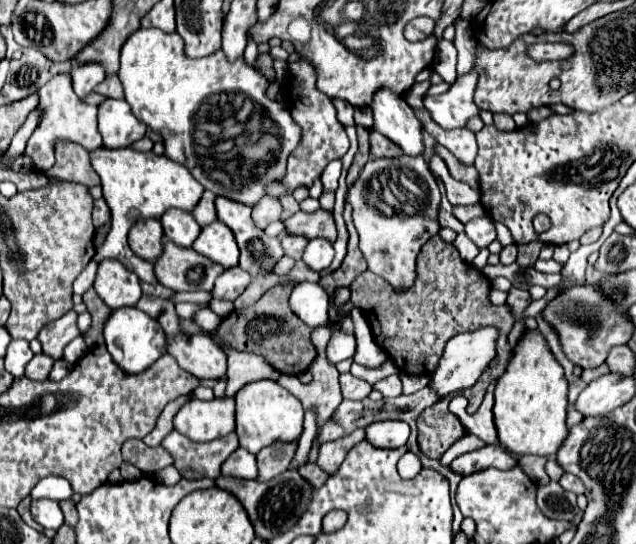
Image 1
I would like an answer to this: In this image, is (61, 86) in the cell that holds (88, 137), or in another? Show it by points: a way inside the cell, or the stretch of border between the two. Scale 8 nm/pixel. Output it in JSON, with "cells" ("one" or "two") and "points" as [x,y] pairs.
{"cells":"one","points":[[70,115]]}

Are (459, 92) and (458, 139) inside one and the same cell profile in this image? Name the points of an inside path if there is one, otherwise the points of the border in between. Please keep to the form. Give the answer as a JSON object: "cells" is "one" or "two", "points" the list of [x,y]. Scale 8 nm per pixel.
{"cells":"two","points":[[424,108],[427,112],[430,112],[431,120],[434,120],[435,124],[438,124],[445,130],[466,127]]}

